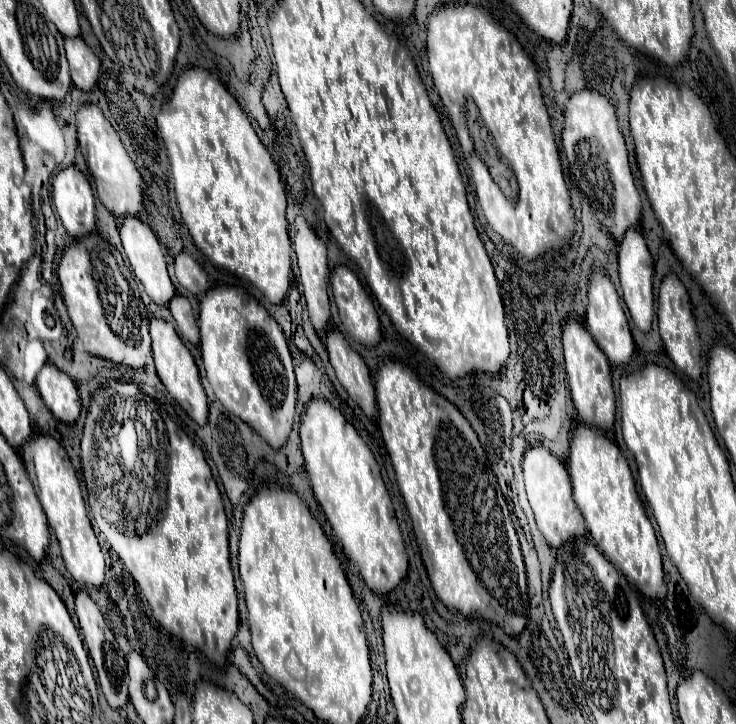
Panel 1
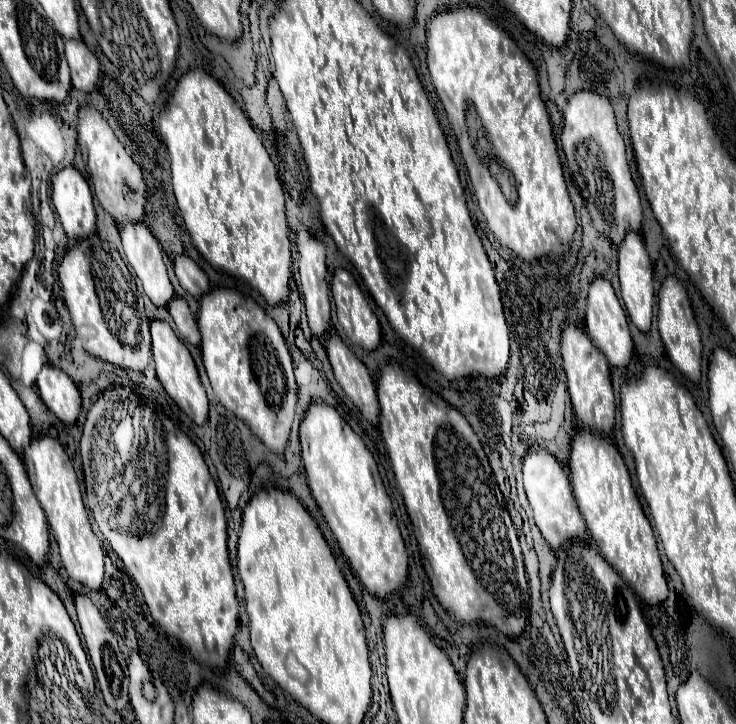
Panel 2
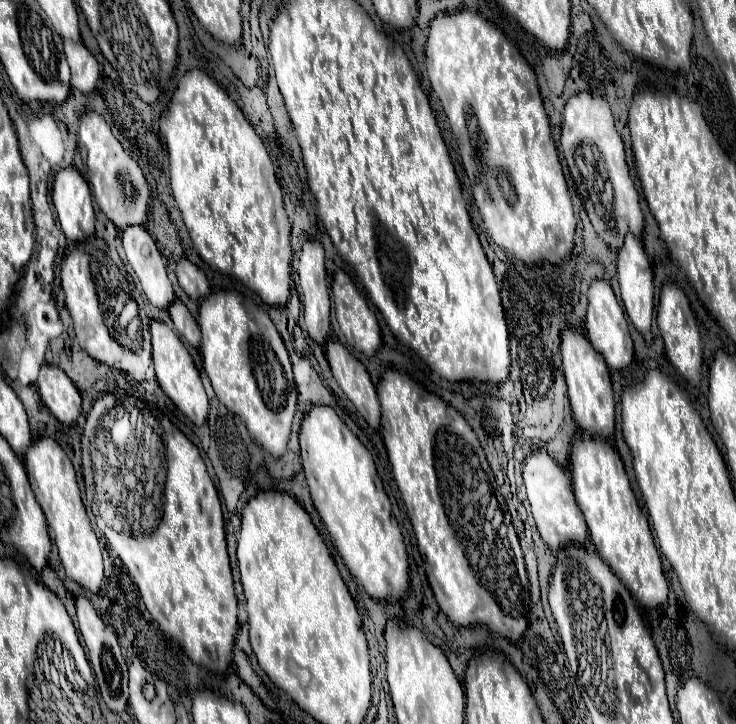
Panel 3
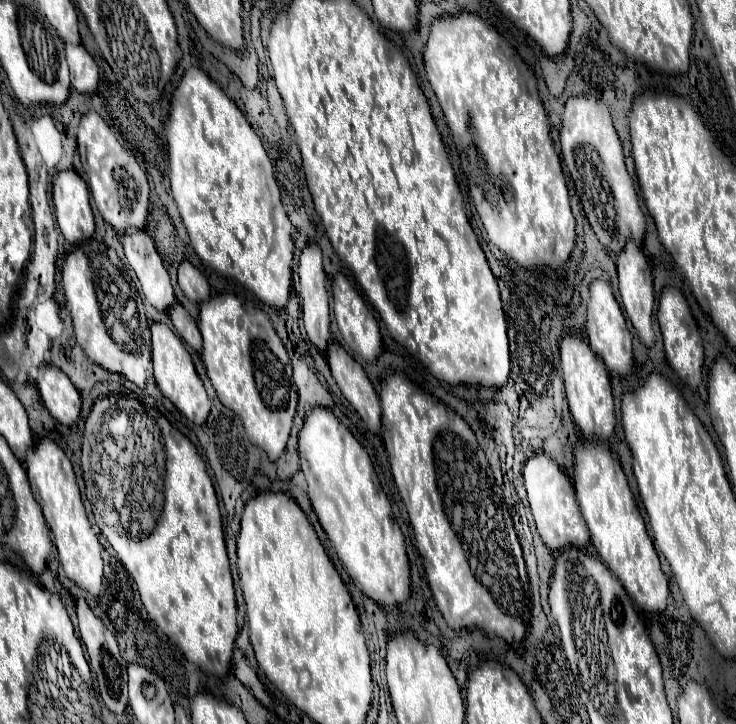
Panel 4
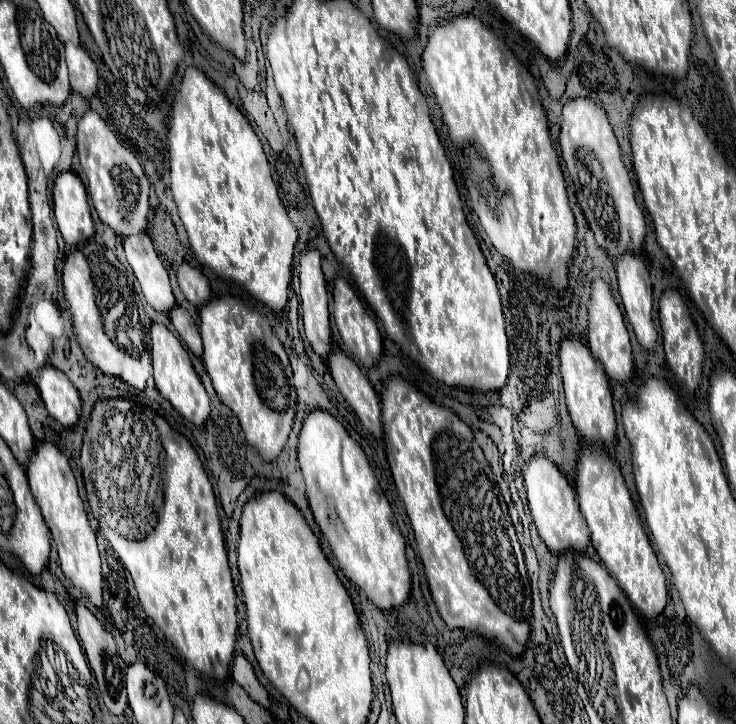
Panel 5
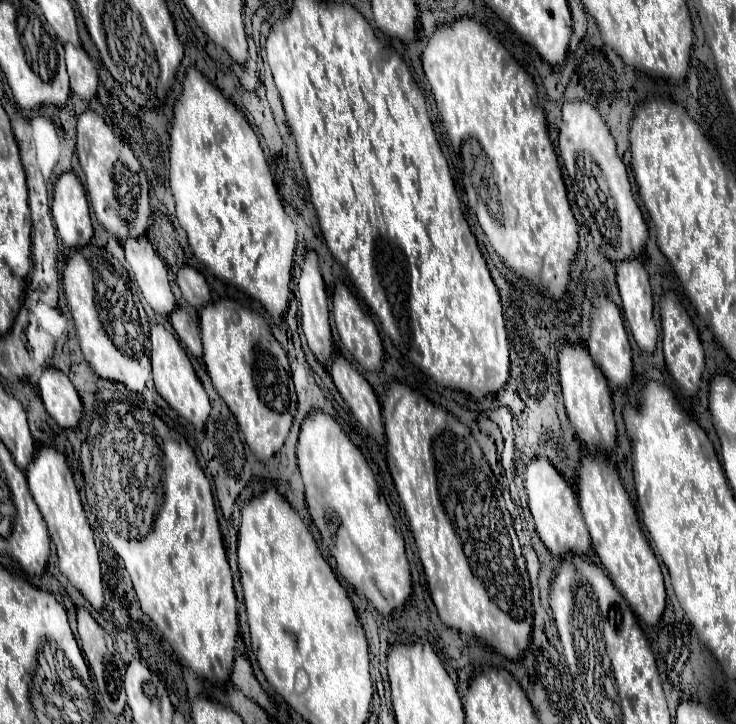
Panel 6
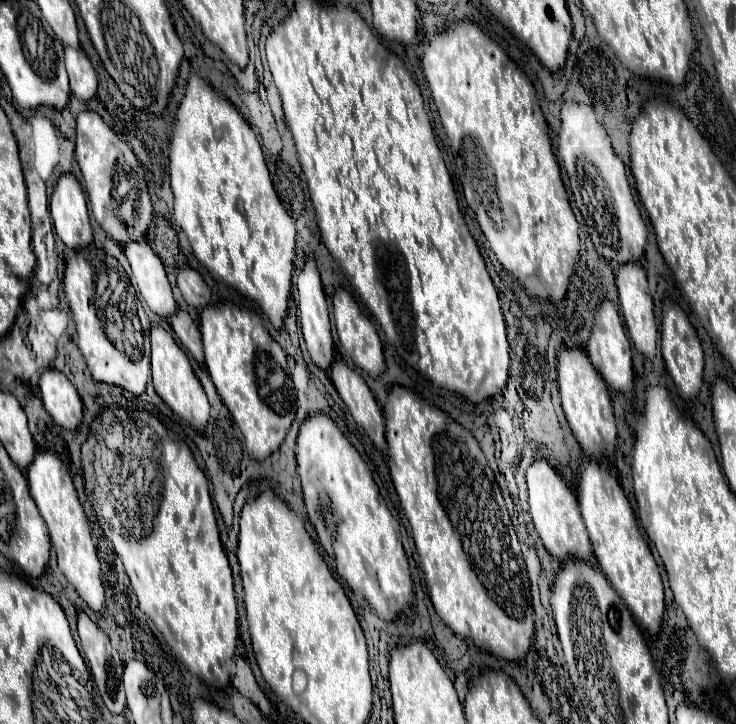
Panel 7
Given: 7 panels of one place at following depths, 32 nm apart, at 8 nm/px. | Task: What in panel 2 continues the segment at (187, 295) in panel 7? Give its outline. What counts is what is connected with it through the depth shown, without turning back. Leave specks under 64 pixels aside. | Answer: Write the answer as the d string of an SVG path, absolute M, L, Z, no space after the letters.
M182 254L182 256L176 258L174 272L176 272L176 278L178 278L180 286L182 286L188 294L192 294L194 298L202 298L202 296L210 290L208 276L204 274L204 270L202 270L194 260L188 258L186 254Z

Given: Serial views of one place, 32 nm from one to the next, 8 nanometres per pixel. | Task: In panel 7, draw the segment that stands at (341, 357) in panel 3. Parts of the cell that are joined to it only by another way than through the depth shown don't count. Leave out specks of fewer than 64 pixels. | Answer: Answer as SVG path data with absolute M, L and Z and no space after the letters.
M336 360L330 368L330 380L336 386L340 398L344 400L346 408L350 410L352 418L358 426L366 430L376 450L386 448L384 438L384 416L378 408L370 388L362 380L360 374L356 374L352 368L348 368L342 360Z

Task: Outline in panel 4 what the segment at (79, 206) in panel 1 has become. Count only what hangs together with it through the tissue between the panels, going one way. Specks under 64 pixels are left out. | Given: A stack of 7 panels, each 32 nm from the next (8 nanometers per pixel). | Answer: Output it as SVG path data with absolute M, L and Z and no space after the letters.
M62 170L56 174L52 202L60 232L70 244L80 244L94 234L88 186L74 170Z

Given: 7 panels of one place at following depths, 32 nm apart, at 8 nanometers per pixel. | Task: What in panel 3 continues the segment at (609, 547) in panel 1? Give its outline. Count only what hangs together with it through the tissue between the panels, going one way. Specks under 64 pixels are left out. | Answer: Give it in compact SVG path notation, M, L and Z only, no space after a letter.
M588 434L580 436L572 448L572 486L600 558L644 608L664 606L668 598L668 582L662 574L660 554L618 452L608 442L596 442Z

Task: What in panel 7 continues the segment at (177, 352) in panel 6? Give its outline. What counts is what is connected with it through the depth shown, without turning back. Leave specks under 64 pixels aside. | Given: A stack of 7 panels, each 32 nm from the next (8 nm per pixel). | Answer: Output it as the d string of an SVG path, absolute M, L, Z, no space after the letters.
M164 328L150 330L150 344L152 344L152 380L154 380L156 394L168 404L168 408L174 414L186 420L194 430L202 432L210 418L210 404L202 390L202 384L194 376L188 356L182 352L182 348L174 342L174 338Z

